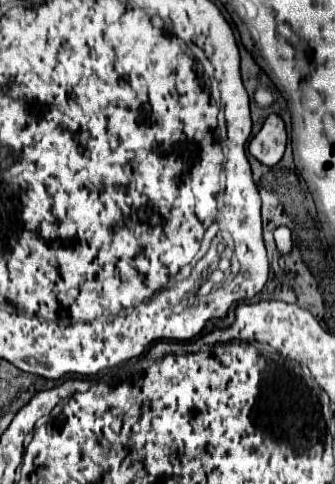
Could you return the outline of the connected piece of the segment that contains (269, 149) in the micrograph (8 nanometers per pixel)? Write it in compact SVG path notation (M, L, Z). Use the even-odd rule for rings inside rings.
M270 114L264 122L264 126L260 128L260 132L250 140L248 150L250 154L266 164L266 166L274 166L276 162L280 162L282 154L286 148L286 128L280 116Z

